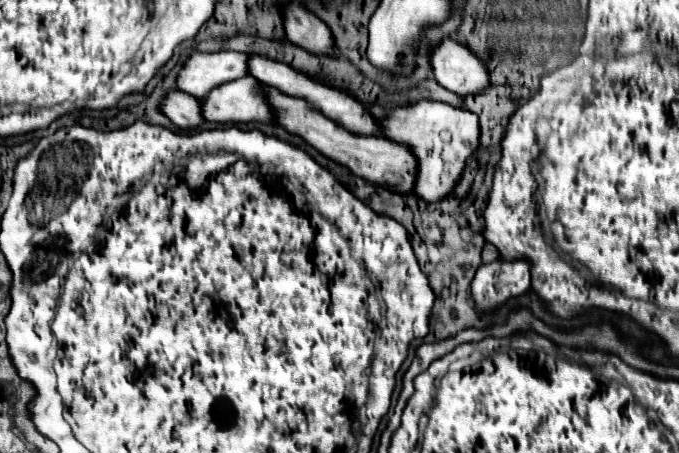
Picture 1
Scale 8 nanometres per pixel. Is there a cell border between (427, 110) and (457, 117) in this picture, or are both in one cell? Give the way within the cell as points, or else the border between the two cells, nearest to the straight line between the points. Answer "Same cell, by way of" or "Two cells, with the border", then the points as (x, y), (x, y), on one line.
Same cell, by way of (442, 116)

